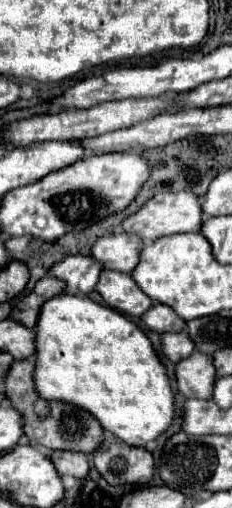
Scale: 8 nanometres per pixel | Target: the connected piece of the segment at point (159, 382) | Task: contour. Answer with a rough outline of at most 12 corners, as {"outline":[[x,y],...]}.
{"outline":[[43,304],[37,394],[129,446],[175,420],[165,364],[125,314]]}

